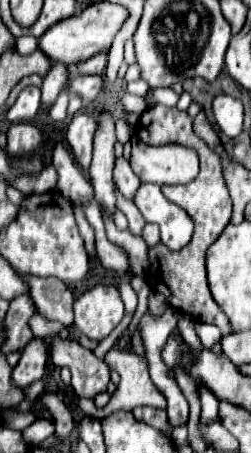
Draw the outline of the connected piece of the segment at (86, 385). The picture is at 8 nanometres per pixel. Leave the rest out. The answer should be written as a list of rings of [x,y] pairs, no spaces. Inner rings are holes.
[[[58,333],[50,337],[50,359],[56,367],[68,367],[72,373],[72,389],[78,397],[94,397],[106,391],[110,373],[108,365],[84,349],[74,337],[62,339]]]

